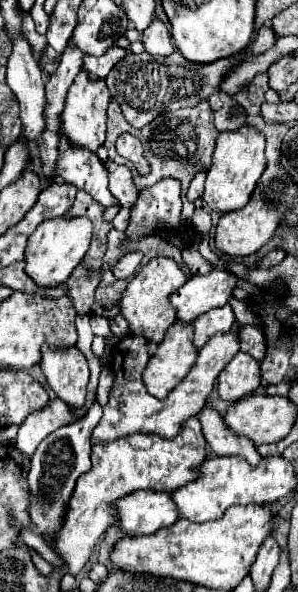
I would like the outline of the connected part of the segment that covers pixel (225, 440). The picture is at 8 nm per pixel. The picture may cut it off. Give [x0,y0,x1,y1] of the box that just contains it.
[197,407,261,465]

